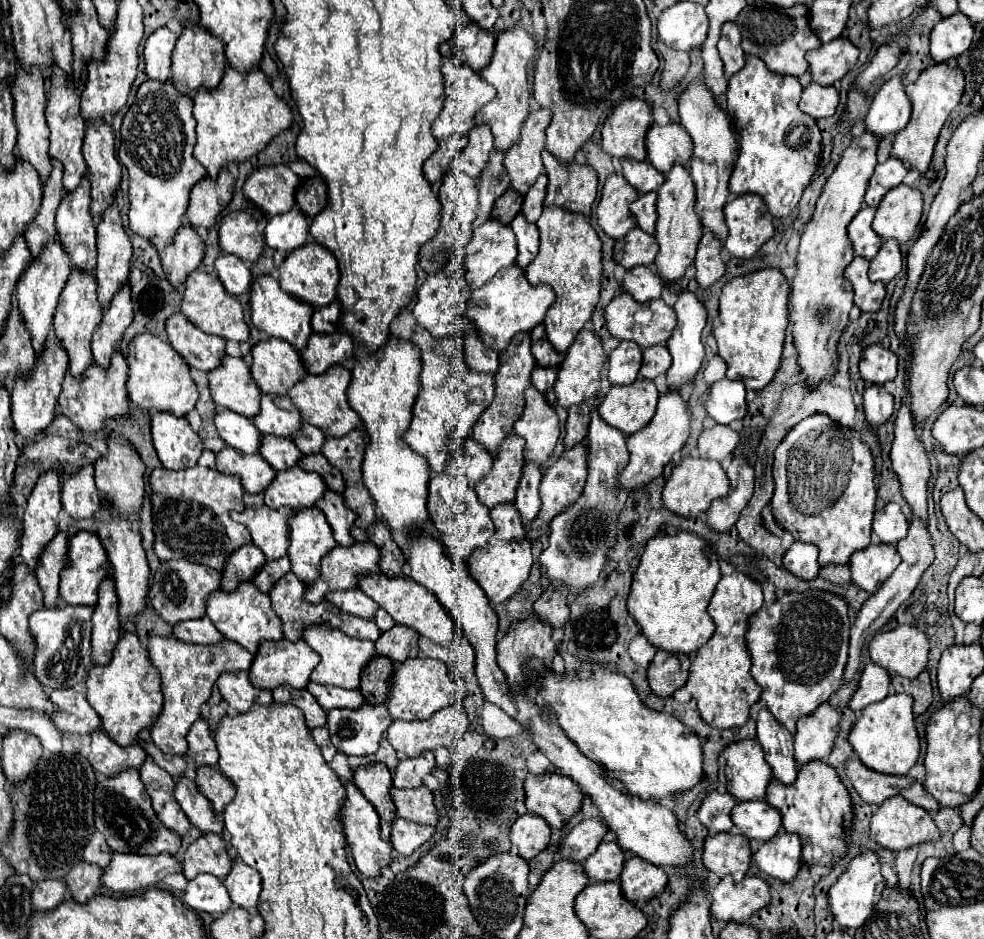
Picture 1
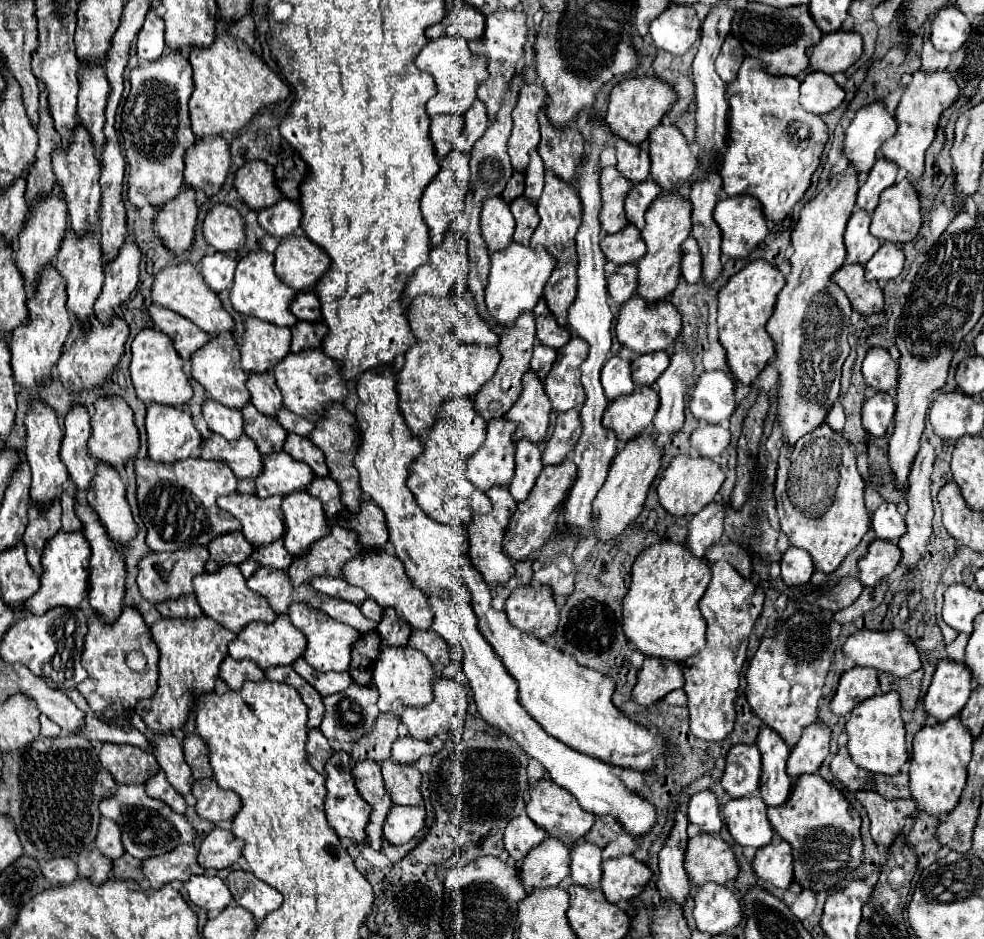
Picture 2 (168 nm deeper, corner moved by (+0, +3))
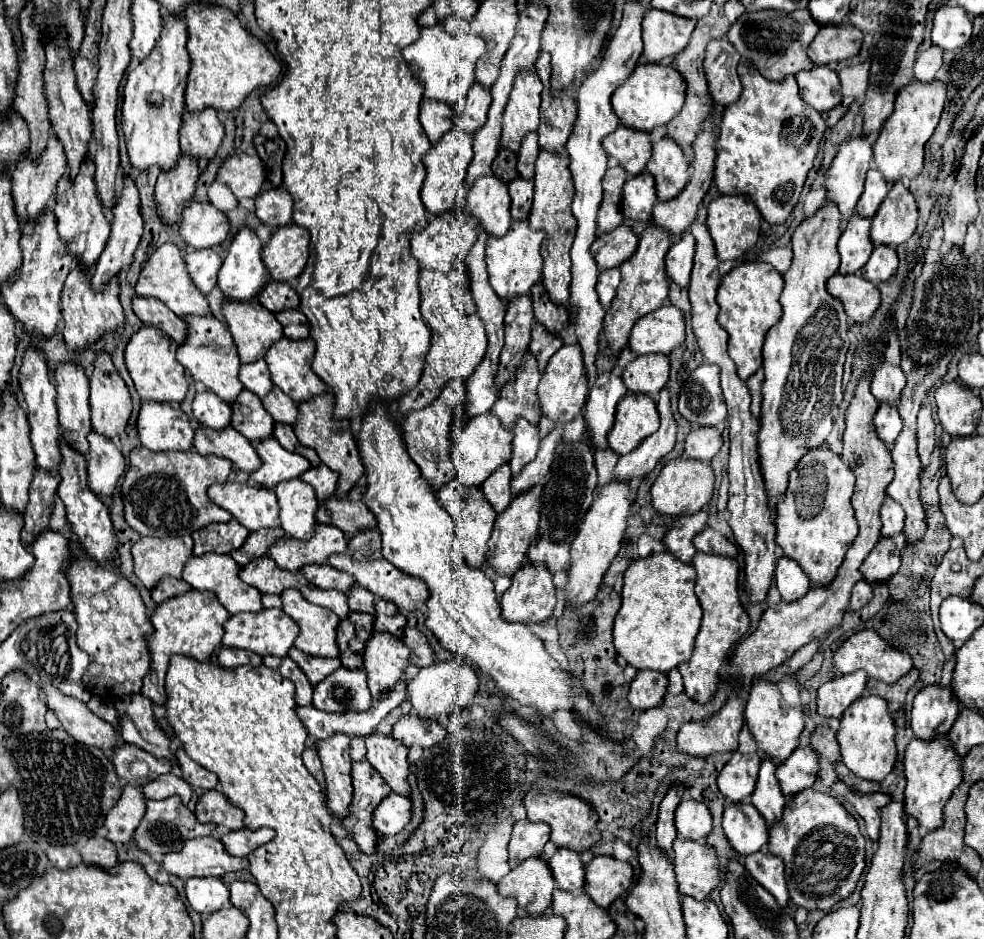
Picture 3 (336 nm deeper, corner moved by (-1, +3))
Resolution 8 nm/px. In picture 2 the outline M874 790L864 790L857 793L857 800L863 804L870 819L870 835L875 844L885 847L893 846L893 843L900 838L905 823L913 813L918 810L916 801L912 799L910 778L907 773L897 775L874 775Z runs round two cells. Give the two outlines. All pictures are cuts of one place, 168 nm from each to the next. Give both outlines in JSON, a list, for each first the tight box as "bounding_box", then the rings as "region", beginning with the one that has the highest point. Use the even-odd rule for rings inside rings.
[{"bounding_box":[874,773,912,799],"region":[[[907,773],[897,775],[874,775],[874,791],[885,799],[912,799],[910,778]]]},{"bounding_box":[856,790,918,846],"region":[[[874,790],[861,791],[856,799],[867,810],[870,835],[877,846],[893,846],[900,838],[907,819],[918,810],[914,799],[889,800]]]}]

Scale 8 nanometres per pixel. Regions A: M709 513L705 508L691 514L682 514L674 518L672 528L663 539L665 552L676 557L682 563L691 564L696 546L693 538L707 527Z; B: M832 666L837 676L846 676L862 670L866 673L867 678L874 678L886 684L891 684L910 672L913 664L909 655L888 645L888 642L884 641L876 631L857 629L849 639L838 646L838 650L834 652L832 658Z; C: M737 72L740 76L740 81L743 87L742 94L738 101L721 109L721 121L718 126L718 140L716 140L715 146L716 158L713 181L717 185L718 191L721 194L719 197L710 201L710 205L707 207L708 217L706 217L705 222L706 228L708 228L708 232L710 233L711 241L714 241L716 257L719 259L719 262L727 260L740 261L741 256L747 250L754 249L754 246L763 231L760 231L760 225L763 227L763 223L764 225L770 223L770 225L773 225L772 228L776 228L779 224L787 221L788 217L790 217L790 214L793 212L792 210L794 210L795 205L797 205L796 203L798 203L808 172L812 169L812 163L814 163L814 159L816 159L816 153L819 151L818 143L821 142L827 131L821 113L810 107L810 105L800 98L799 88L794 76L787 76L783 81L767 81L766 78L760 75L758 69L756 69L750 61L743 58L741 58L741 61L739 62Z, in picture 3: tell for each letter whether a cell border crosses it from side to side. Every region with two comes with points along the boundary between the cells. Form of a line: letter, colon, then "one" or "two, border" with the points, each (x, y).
A: one
B: one
C: two, border (721, 194), (745, 194), (761, 214), (763, 222)

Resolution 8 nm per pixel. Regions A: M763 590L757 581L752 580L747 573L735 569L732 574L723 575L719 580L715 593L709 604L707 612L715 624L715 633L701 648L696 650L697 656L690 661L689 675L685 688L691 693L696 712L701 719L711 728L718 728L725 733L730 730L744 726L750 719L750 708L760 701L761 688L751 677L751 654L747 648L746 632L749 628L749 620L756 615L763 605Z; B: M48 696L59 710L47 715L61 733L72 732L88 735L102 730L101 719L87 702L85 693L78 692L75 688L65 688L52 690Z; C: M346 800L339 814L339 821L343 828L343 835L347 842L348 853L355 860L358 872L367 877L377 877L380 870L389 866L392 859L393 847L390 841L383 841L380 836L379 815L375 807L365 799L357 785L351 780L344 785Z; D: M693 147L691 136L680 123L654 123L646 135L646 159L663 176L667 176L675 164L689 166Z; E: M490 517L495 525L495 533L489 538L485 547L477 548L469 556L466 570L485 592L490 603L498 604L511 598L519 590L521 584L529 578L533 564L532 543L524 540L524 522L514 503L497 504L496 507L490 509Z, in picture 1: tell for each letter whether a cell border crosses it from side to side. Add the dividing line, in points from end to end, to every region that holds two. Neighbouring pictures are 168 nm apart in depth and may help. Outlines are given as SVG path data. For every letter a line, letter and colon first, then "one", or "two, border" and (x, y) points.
A: one
B: one
C: one
D: one
E: one

